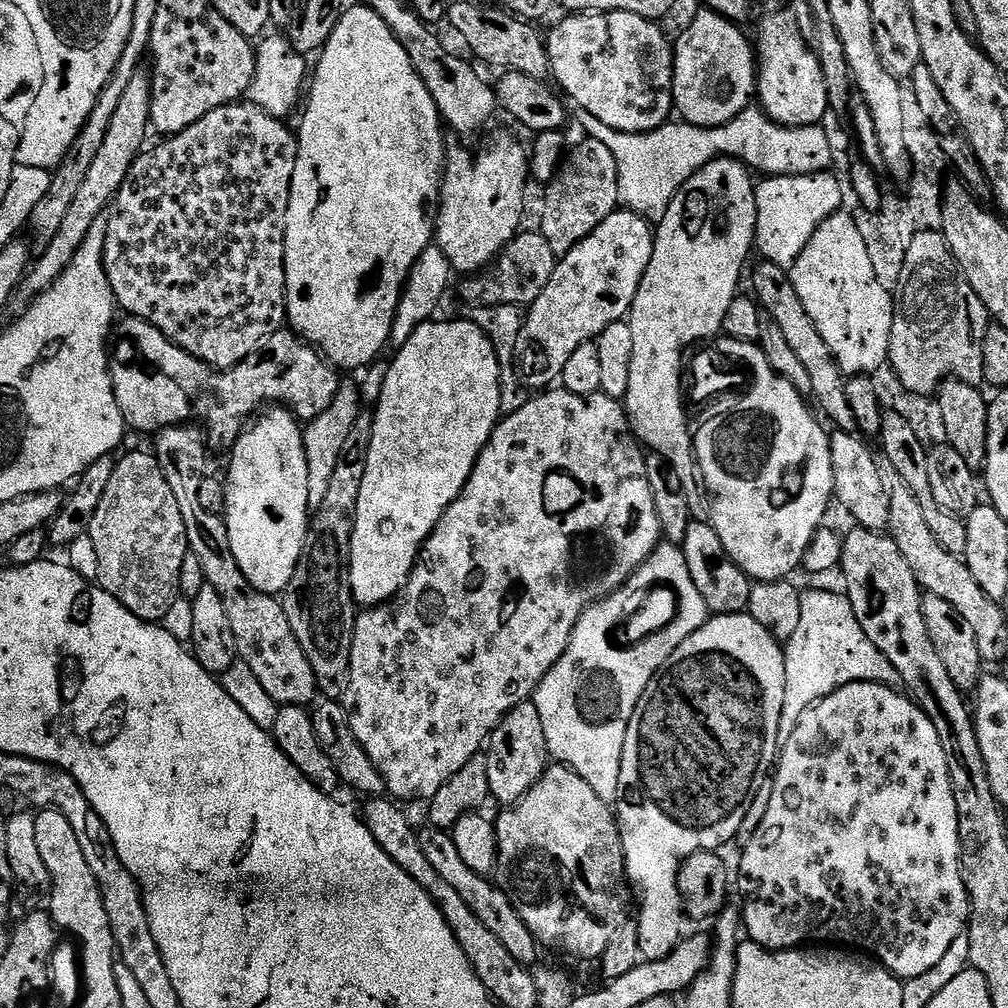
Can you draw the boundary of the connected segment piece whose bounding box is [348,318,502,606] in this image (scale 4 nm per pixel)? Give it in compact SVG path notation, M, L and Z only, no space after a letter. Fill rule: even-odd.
M433 319L427 324L418 326L414 334L405 344L399 345L396 357L392 360L392 365L388 368L388 373L384 376L384 381L380 384L380 397L376 400L376 408L372 412L372 437L370 438L370 450L366 458L366 478L362 478L362 486L358 490L358 506L356 507L356 518L352 522L352 549L348 559L348 573L350 574L350 586L352 587L352 599L360 606L375 606L385 604L393 596L398 595L404 583L410 578L416 561L420 558L420 550L423 548L426 538L434 530L434 526L442 518L444 511L458 498L458 494L466 486L470 474L474 470L480 452L486 446L486 442L491 438L492 432L502 419L500 411L500 367L498 366L498 354L478 330L478 326L472 323L471 319L464 320L440 320Z

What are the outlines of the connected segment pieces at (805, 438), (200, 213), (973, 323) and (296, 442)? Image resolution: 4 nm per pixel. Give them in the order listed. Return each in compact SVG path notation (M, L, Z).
M720 338L719 345L724 352L746 358L746 364L756 368L758 380L748 404L740 408L739 414L708 424L701 432L694 460L697 465L700 463L698 472L703 487L708 487L710 523L718 538L722 538L726 554L730 554L730 558L749 578L756 582L782 580L791 577L791 572L801 567L811 540L825 523L828 503L833 503L832 442L829 433L824 433L823 426L816 421L817 413L810 407L809 401L794 390L786 378L779 376L770 362L766 362L766 354L759 343Z
M251 102L218 106L210 110L210 114L198 118L194 126L182 130L176 136L161 139L157 148L149 147L141 152L134 166L130 166L128 176L106 212L108 220L106 219L104 224L104 269L112 293L116 296L117 305L125 313L136 316L139 320L149 320L155 328L162 330L162 334L166 334L166 338L172 343L217 370L232 368L242 362L267 336L281 331L286 324L284 235L300 142L297 133L293 129L291 132L284 123L281 117L271 116L265 108Z
M920 230L905 252L901 278L894 289L894 322L890 330L888 364L896 372L902 386L916 397L931 397L945 380L961 380L977 386L985 383L984 355L980 345L982 334L990 326L990 317L982 298L974 294L970 282L956 264L954 254L939 230Z
M269 407L237 438L236 444L230 450L230 456L232 461L228 464L224 494L230 550L234 550L234 558L242 574L250 578L250 586L262 590L267 596L279 597L290 582L290 578L294 578L294 570L298 566L298 558L306 542L310 519L308 467L301 421L297 420L287 408Z

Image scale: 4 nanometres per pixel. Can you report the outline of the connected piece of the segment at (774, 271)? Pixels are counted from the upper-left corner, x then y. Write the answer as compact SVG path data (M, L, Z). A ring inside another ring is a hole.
M769 260L760 262L752 272L752 288L754 299L760 305L763 315L767 319L778 322L778 330L782 330L790 350L794 350L794 355L802 361L802 367L810 373L811 399L814 404L816 400L815 407L821 413L824 411L836 423L835 427L839 431L855 433L857 427L854 414L850 411L850 402L846 402L845 373L841 372L836 365L830 346L822 342L822 334L818 334L818 326L814 326L810 314L806 314L806 306L802 306L802 298L798 298L798 290L794 290L789 269Z

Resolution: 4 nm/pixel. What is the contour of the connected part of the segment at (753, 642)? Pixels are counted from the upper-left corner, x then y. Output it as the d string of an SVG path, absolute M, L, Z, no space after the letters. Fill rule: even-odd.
M662 542L653 550L647 564L643 564L617 592L612 592L607 600L593 604L580 615L580 620L576 624L576 629L572 631L572 637L562 658L558 658L550 674L542 678L542 682L534 693L538 718L542 718L542 731L546 733L549 757L555 763L562 764L565 768L571 768L578 773L582 782L586 782L586 786L590 786L590 790L594 790L598 798L609 802L614 801L614 815L620 826L620 837L624 847L626 880L634 889L635 895L636 892L640 895L638 931L640 954L644 960L666 958L680 945L682 939L680 927L686 924L684 903L676 885L680 877L680 867L684 865L684 860L690 858L695 852L720 850L723 844L731 845L735 841L738 826L742 826L742 818L746 818L746 810L750 810L750 802L754 802L754 794L765 783L764 775L767 772L769 775L773 771L778 760L778 749L781 747L778 742L778 722L782 714L782 698L786 698L786 666L783 647L768 633L766 626L758 626L758 622L754 622L754 618L747 614L713 615L708 618L712 620L706 621L705 624L704 616L706 617L706 609L702 602L702 594L698 594L698 586L694 586L694 578L690 578L690 566L686 566L683 547L679 544ZM671 612L672 617L660 628L660 616L668 616ZM671 656L672 661L656 676L656 671Z

